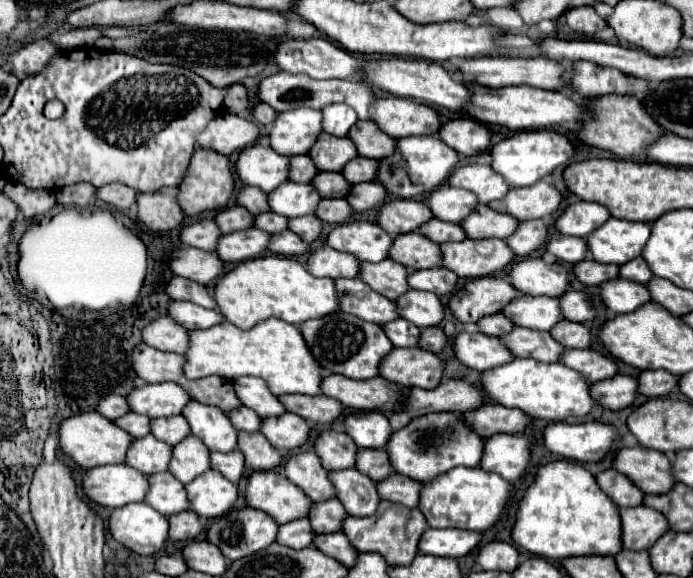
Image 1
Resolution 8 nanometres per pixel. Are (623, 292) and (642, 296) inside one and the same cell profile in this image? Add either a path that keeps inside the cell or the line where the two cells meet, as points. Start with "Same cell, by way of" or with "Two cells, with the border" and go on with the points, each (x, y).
Same cell, by way of (636, 287)

